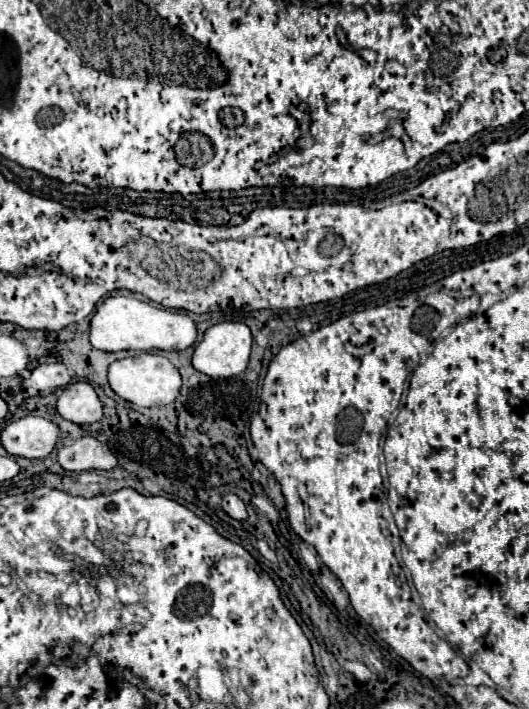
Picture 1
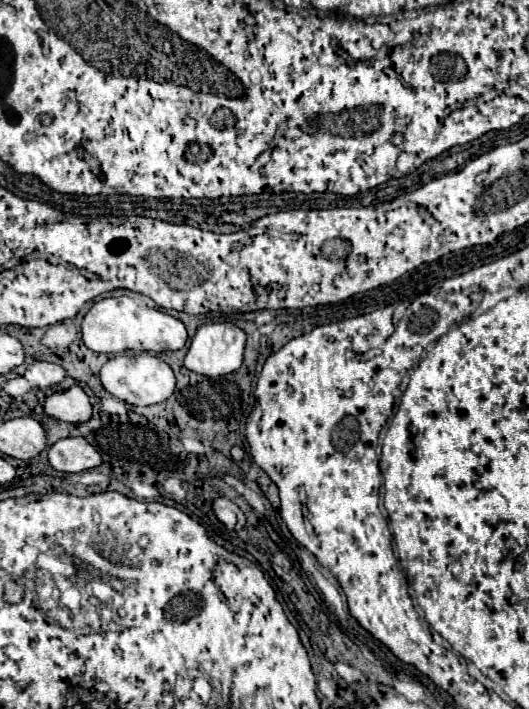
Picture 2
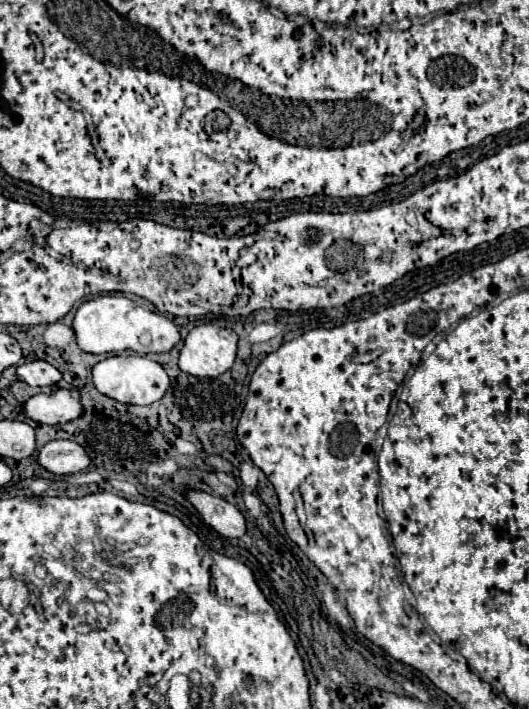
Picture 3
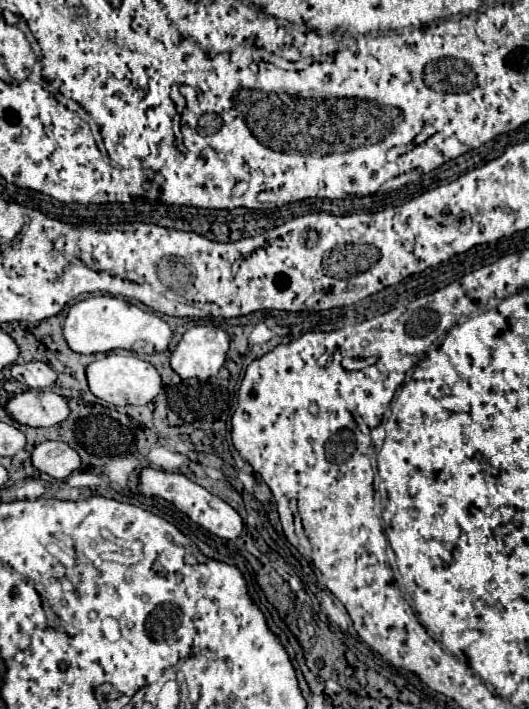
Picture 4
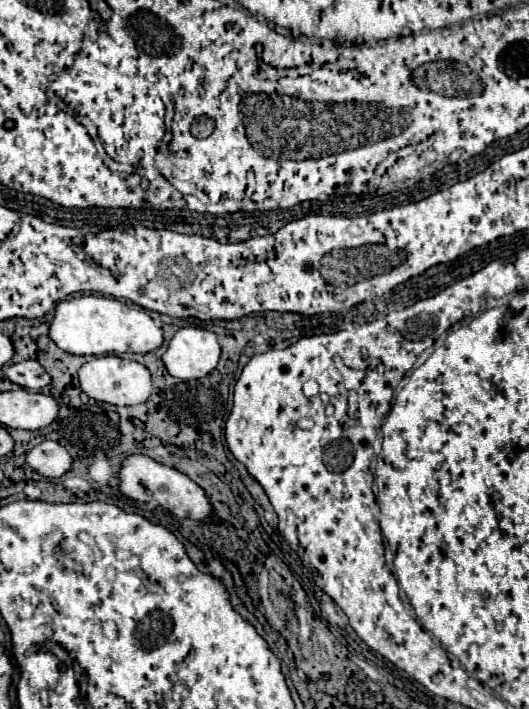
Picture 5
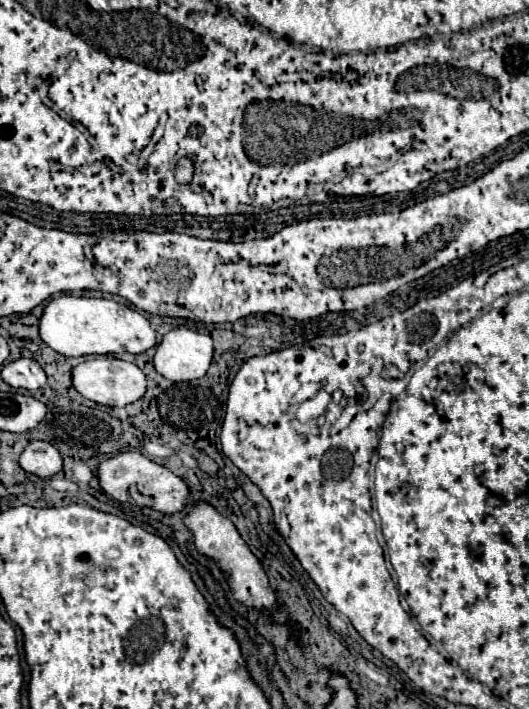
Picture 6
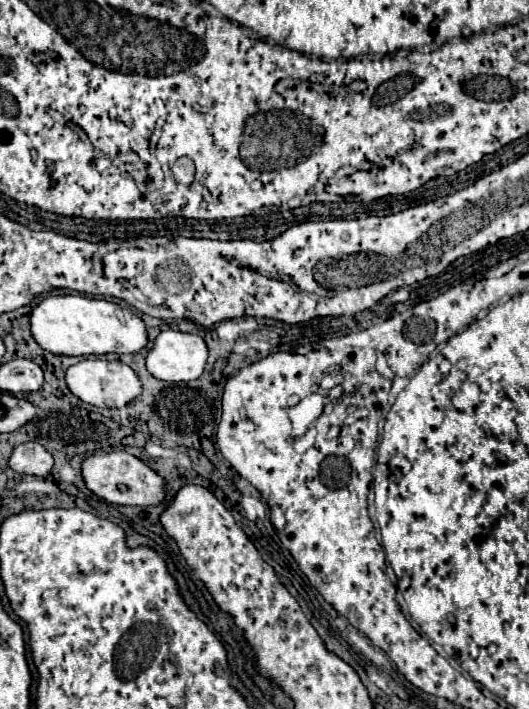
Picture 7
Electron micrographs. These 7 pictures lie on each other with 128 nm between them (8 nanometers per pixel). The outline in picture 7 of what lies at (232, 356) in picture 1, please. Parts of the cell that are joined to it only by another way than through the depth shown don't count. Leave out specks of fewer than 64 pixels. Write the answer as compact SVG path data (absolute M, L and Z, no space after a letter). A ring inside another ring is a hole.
M162 330L146 356L146 368L158 380L190 382L202 376L208 346L198 334Z

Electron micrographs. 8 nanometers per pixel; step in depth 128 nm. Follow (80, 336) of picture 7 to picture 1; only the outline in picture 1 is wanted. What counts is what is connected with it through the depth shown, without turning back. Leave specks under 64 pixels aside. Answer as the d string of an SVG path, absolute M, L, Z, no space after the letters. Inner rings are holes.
M110 296L96 310L90 322L90 342L98 350L186 350L196 344L196 322L186 314L174 314L162 306L134 296Z

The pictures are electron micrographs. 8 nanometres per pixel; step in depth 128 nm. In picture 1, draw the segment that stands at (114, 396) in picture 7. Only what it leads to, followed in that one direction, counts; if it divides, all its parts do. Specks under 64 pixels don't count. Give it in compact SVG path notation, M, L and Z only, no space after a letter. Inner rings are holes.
M144 352L132 358L122 358L110 364L108 370L108 382L110 388L124 400L132 402L134 406L142 406L142 408L150 408L150 406L166 406L170 402L174 402L180 394L180 386L182 386L182 378L178 368L164 356L160 354L152 354L152 352Z

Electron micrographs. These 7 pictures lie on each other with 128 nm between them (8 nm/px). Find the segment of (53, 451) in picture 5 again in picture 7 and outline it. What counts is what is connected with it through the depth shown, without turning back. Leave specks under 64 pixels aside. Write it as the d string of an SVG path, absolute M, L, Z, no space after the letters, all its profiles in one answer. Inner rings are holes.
M26 442L14 448L10 458L10 468L18 474L48 476L54 468L52 454L38 442Z

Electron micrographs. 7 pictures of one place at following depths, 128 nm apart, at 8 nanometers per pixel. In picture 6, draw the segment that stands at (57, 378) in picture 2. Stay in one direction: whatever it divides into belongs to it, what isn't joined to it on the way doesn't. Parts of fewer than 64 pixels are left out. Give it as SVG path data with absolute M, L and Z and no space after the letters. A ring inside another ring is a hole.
M20 358L2 368L2 380L12 388L38 390L46 386L46 374L32 358Z

